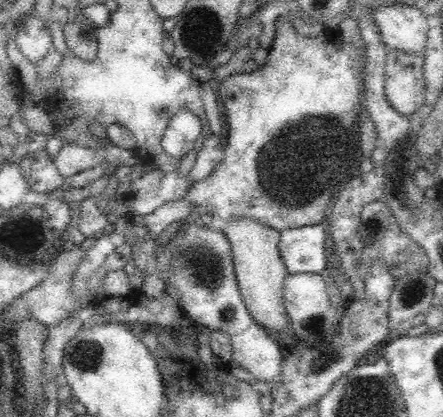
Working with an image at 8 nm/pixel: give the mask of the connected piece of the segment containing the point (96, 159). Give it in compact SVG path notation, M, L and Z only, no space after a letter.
M63 144L53 161L60 176L66 179L86 169L90 170L103 165L106 162L104 159L106 159L106 153L101 153L100 148Z

